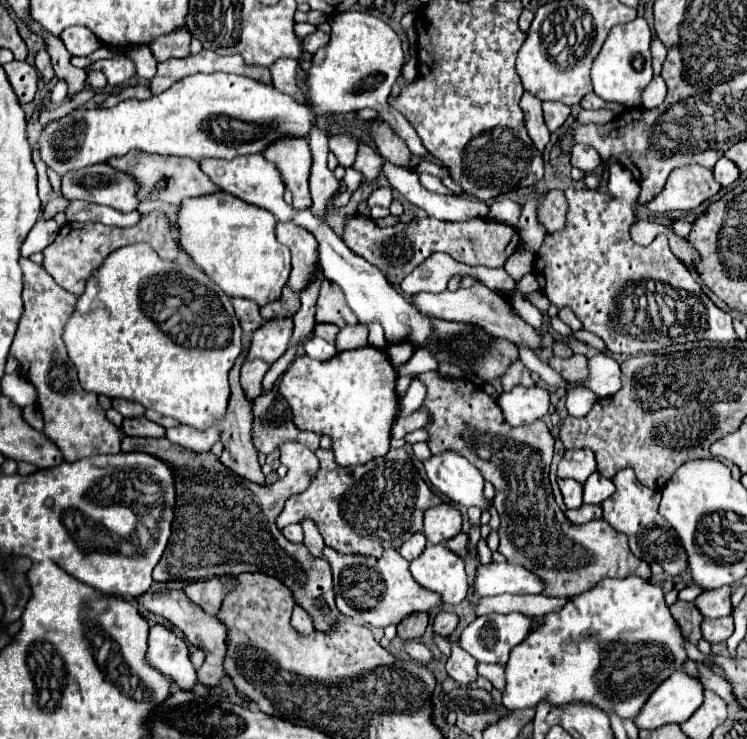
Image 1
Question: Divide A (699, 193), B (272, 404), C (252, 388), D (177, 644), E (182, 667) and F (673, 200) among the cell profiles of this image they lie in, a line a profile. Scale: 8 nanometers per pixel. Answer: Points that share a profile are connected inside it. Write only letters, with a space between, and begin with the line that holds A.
A F
B
C
D E

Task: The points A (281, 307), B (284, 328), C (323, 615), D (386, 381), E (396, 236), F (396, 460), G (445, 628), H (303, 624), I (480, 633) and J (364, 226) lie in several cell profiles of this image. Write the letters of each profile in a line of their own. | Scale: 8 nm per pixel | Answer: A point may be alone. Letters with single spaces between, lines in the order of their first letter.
A
B
C
D
E J
F
G
H
I

